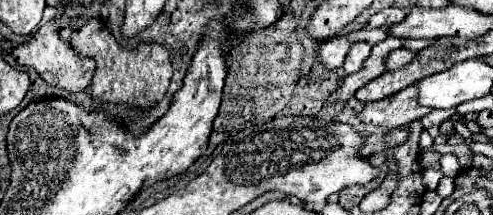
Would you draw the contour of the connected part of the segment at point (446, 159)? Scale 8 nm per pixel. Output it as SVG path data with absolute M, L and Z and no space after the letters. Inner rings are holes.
M441 154L440 166L443 174L452 178L455 178L462 171L458 159L452 154Z

